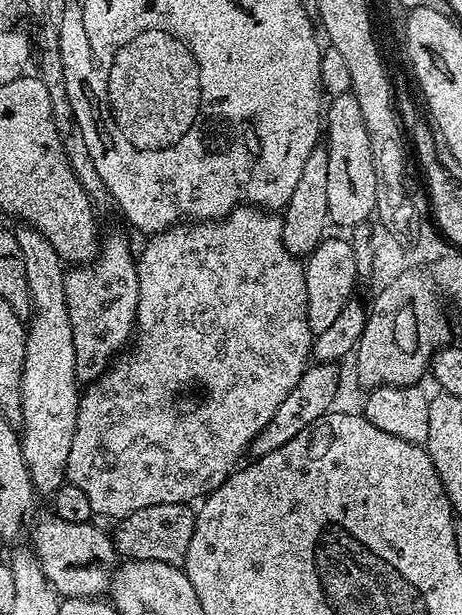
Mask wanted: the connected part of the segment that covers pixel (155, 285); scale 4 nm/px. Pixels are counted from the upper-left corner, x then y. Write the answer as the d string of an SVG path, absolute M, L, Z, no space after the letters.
M242 204L223 218L193 220L188 224L171 226L152 235L146 242L149 243L139 250L137 258L139 304L135 337L105 373L84 387L77 403L75 440L71 440L71 452L65 465L67 482L87 496L94 515L102 514L112 520L126 518L131 512L139 512L139 508L151 508L151 504L189 504L194 501L192 498L204 499L212 490L222 486L226 478L238 469L240 458L246 457L249 443L259 436L263 428L267 428L279 404L287 400L287 392L299 384L299 376L303 376L306 366L310 365L315 337L307 324L305 268L302 259L283 244L283 224L276 213L252 204Z

